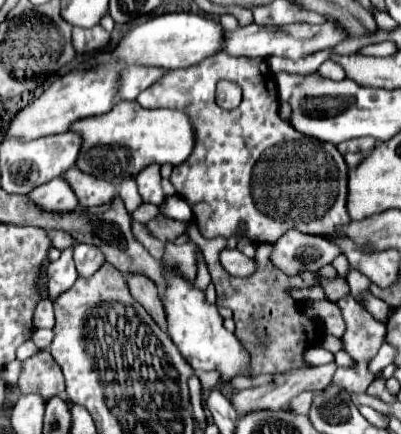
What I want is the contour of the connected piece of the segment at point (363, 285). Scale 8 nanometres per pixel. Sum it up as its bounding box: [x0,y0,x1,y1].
[347,269,371,297]

